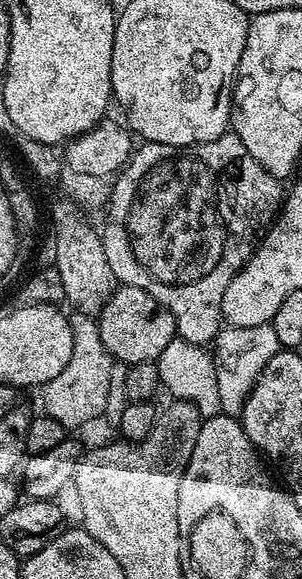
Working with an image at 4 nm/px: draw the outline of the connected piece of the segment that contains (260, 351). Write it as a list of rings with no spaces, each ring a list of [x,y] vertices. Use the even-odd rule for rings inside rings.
[[[269,324],[251,328],[226,325],[219,331],[211,343],[211,351],[213,350],[211,377],[217,381],[219,388],[221,413],[240,415],[253,390],[253,385],[259,380],[263,368],[267,368],[267,360],[271,360],[271,356],[275,356],[280,349],[282,347],[279,344],[279,336],[275,336],[273,327]]]

